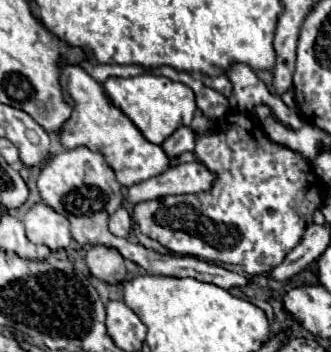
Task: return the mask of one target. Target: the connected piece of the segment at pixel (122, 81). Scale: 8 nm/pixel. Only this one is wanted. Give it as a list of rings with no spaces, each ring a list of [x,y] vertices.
[[[142,74],[134,78],[108,78],[104,82],[104,90],[108,92],[110,100],[138,126],[146,140],[152,144],[162,144],[176,128],[190,126],[192,116],[196,112],[196,96],[192,88],[180,82],[172,82],[164,76]]]

